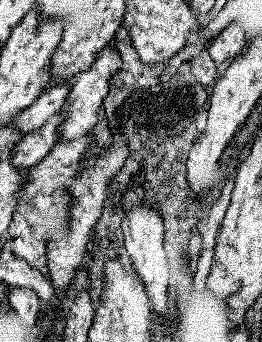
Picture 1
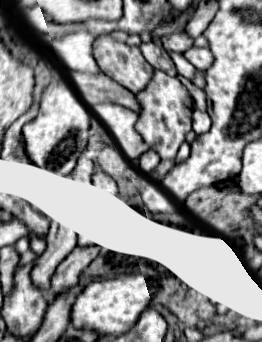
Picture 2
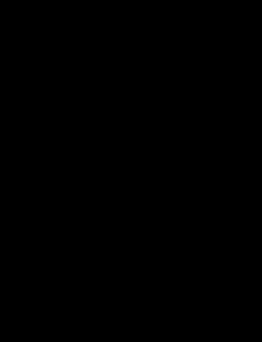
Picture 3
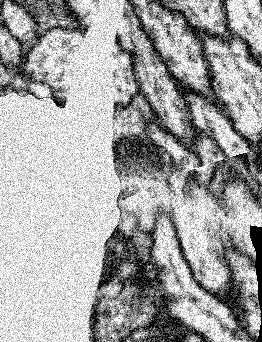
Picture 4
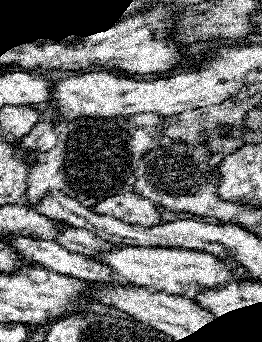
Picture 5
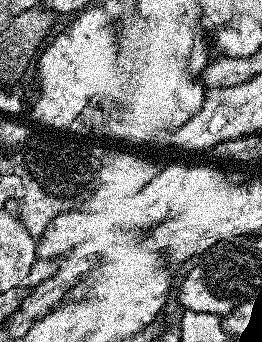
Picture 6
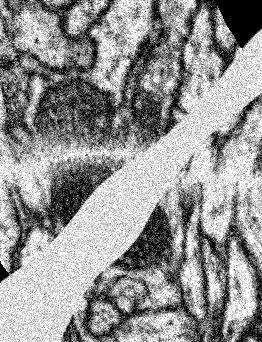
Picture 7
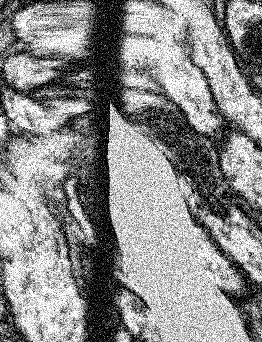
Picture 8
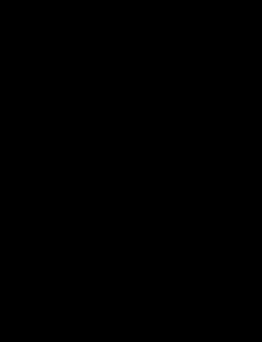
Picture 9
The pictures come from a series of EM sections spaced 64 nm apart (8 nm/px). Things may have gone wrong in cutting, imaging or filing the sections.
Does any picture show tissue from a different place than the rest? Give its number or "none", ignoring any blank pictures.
2

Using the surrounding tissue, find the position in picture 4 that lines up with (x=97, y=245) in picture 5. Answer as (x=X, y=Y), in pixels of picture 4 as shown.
(x=206, y=153)

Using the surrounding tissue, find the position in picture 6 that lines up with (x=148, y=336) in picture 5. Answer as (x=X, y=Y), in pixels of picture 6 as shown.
(x=259, y=238)

